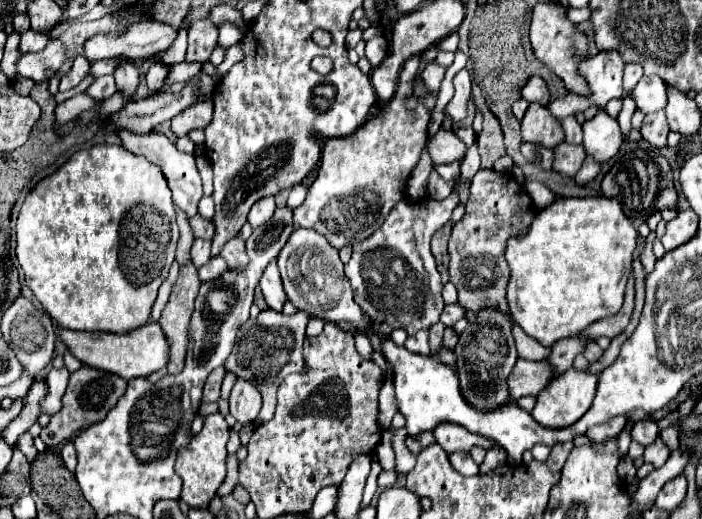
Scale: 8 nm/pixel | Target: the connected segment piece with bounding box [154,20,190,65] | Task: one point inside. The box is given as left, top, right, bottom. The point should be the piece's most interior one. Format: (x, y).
(176, 53)

